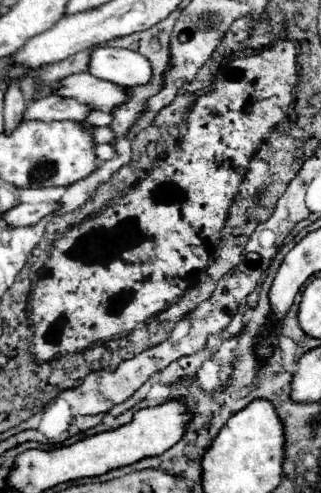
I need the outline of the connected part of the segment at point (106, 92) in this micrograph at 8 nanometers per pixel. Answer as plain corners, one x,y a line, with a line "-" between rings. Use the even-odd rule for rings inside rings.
90,72
74,74
60,80
54,94
76,98
78,102
90,104
94,110
100,110
100,112
112,112
116,106
126,104
130,100
126,88
100,80

